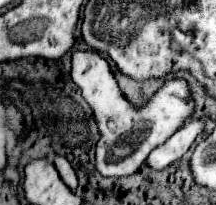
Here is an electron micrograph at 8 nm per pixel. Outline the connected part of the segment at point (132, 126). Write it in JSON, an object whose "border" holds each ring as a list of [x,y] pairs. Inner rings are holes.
{"border":[[[74,51],[70,77],[80,89],[86,103],[94,111],[94,119],[100,131],[100,139],[96,143],[94,167],[106,179],[128,177],[134,171],[138,171],[144,165],[146,157],[158,145],[162,145],[172,133],[176,133],[194,109],[194,101],[190,99],[188,83],[178,81],[178,79],[166,81],[164,87],[156,91],[144,107],[134,109],[130,101],[118,89],[118,83],[110,71],[108,61],[100,57],[96,51]]]}

